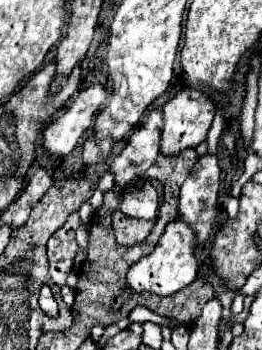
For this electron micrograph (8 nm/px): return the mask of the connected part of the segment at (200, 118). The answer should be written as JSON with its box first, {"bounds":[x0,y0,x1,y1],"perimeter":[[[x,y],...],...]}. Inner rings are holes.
{"bounds":[162,88,216,154],"perimeter":[[[182,88],[178,90],[166,104],[164,104],[164,128],[162,128],[162,154],[178,154],[184,148],[196,148],[200,142],[206,140],[206,134],[212,126],[216,106],[214,100],[200,90]]]}

